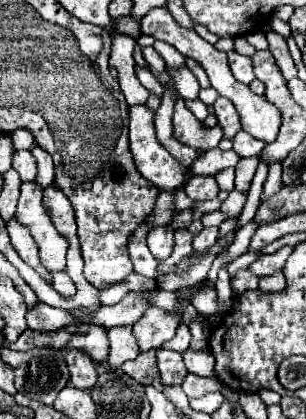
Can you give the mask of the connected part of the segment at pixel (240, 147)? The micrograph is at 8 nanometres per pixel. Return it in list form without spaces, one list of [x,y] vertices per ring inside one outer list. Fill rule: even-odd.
[[[238,131],[234,135],[234,151],[242,157],[252,157],[252,155],[260,155],[260,151],[266,147],[266,143],[254,139],[252,135],[248,135],[246,131]]]

